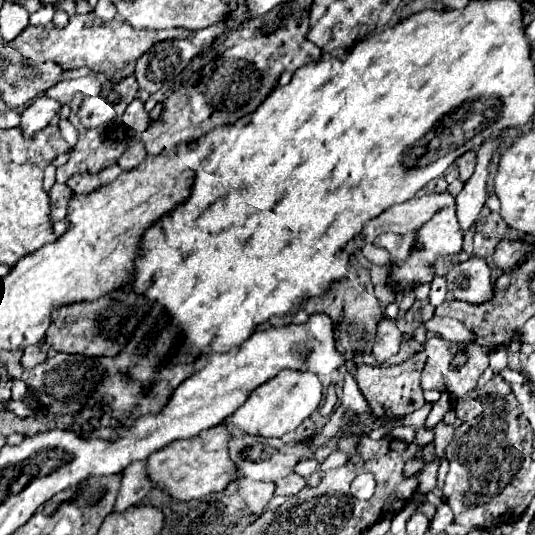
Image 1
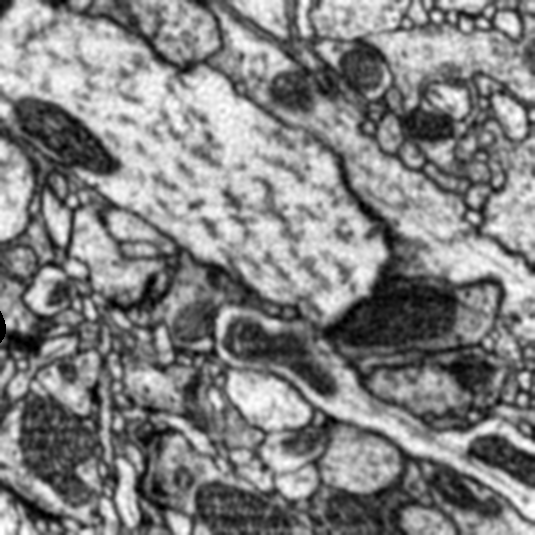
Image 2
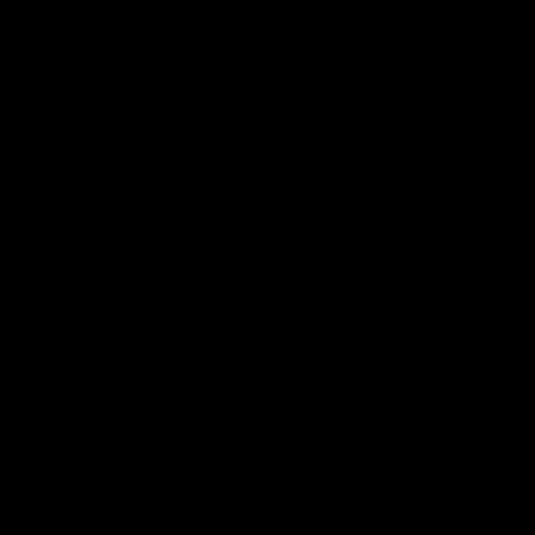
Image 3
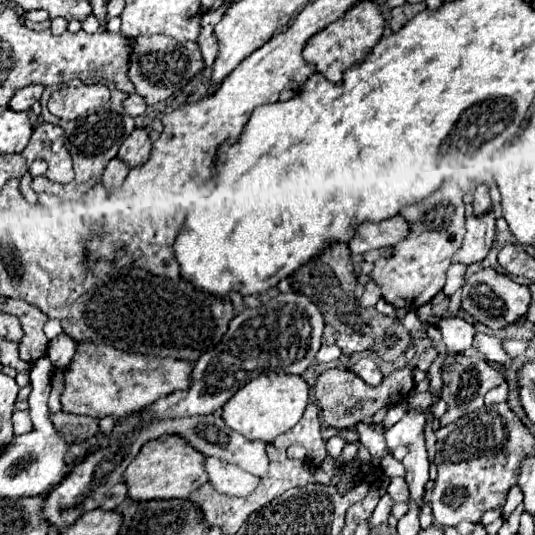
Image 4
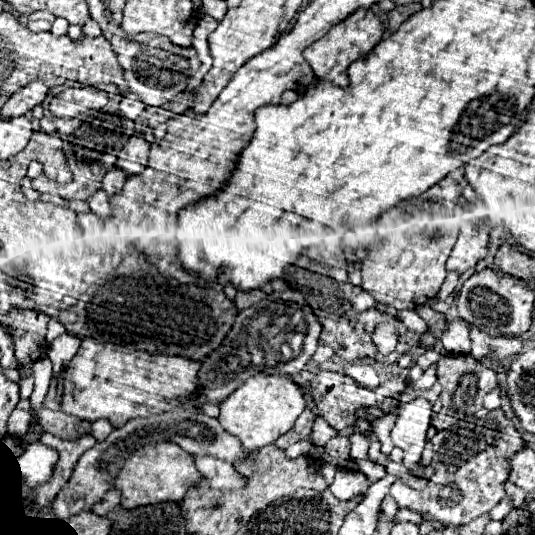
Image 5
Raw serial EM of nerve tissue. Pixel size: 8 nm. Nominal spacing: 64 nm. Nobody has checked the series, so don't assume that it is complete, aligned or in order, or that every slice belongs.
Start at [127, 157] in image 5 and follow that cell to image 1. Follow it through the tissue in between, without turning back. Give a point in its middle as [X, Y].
[136, 120]

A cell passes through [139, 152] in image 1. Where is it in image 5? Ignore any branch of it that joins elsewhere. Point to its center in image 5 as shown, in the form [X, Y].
[116, 180]

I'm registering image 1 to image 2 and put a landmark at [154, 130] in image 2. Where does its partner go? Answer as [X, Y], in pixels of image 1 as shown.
[370, 122]

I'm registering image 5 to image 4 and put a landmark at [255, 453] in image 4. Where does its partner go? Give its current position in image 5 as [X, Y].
[254, 453]

